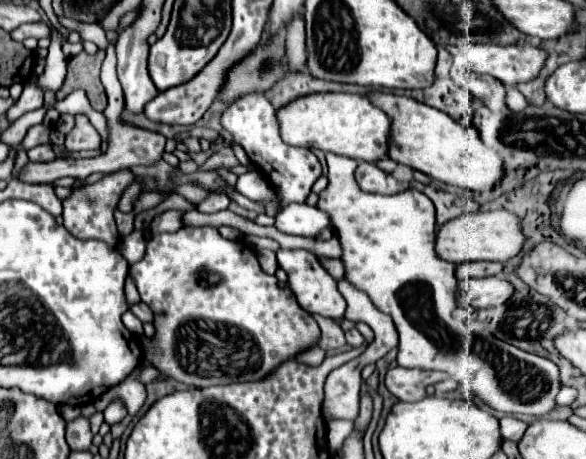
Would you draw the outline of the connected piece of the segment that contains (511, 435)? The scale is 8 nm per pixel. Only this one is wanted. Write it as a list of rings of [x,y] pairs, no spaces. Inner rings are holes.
[[[504,418],[500,419],[500,432],[505,440],[519,441],[524,435],[528,424],[517,419],[517,420],[506,420]]]

